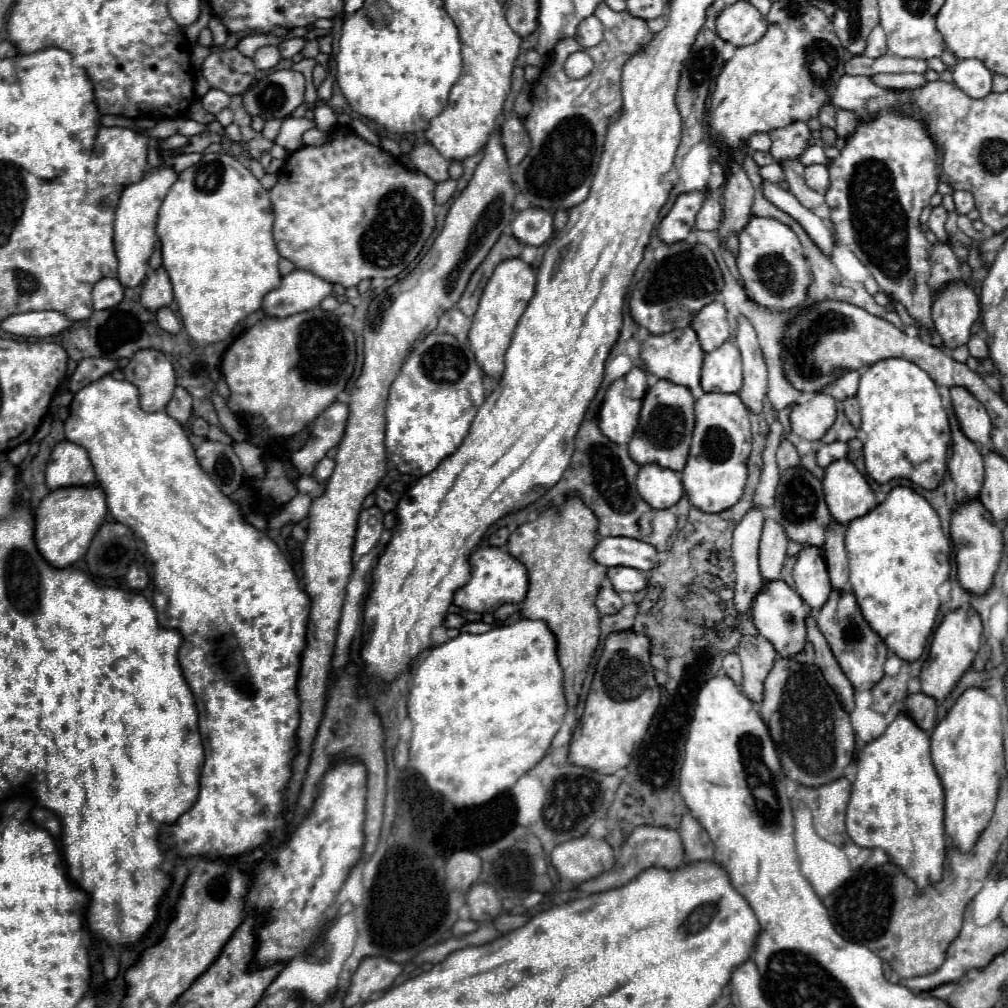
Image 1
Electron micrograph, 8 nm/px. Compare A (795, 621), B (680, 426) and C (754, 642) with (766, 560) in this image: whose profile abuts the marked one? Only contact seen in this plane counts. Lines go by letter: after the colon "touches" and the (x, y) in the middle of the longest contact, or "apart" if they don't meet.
A: touches (773, 579)
B: apart
C: apart

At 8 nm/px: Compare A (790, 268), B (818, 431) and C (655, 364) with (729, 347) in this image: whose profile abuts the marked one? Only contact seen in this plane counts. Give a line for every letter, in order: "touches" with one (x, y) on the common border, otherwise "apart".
A: apart
B: apart
C: touches (700, 372)

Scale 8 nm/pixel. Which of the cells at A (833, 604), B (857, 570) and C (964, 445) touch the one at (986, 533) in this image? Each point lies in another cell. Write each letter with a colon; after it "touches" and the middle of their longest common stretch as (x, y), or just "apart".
A: apart
B: touches (951, 543)
C: touches (967, 500)

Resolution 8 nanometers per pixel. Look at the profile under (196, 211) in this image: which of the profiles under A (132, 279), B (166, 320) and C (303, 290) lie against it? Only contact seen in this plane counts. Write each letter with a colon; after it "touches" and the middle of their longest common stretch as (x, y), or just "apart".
A: touches (158, 211)
B: touches (179, 320)
C: touches (270, 291)

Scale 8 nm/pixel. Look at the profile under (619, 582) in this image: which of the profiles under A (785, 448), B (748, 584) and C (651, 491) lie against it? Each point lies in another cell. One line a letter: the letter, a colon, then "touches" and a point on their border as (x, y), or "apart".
A: apart
B: apart
C: apart

